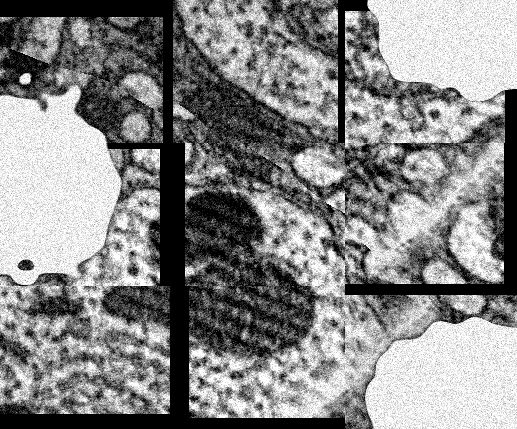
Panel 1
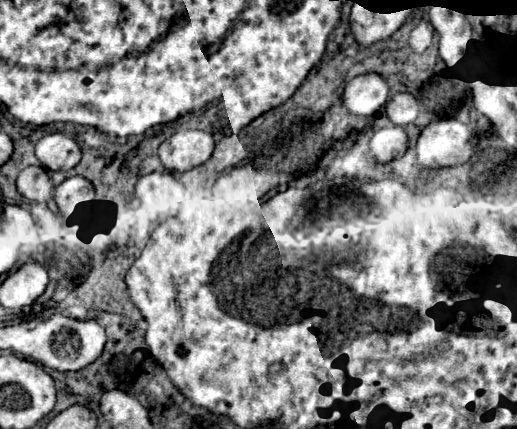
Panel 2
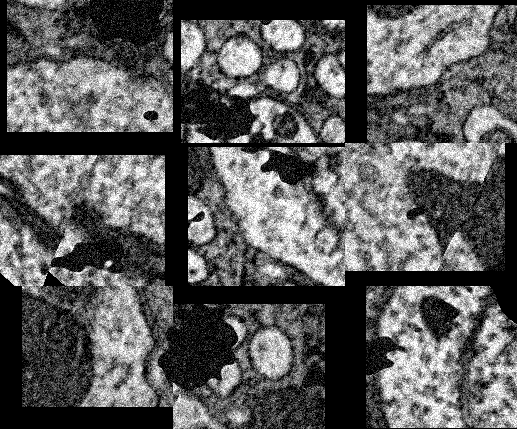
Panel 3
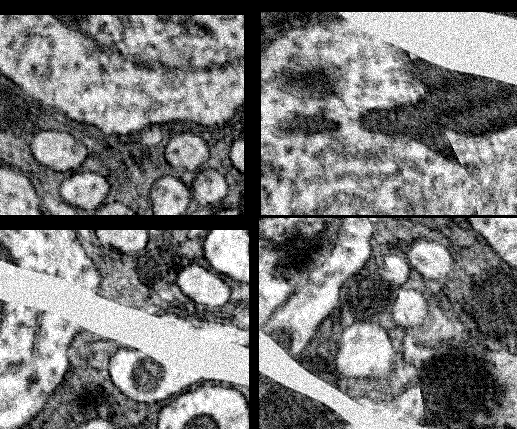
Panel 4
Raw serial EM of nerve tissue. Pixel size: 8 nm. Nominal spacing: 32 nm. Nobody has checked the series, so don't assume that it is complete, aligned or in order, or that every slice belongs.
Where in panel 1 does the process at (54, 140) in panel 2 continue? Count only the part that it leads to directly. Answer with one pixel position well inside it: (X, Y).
(424, 165)

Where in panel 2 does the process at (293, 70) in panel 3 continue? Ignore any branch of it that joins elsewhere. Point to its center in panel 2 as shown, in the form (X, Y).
(32, 184)

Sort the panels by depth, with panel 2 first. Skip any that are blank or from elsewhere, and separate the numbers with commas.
2, 4, 1, 3

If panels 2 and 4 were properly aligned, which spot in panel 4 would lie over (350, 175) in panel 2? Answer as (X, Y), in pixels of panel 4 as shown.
(445, 337)

